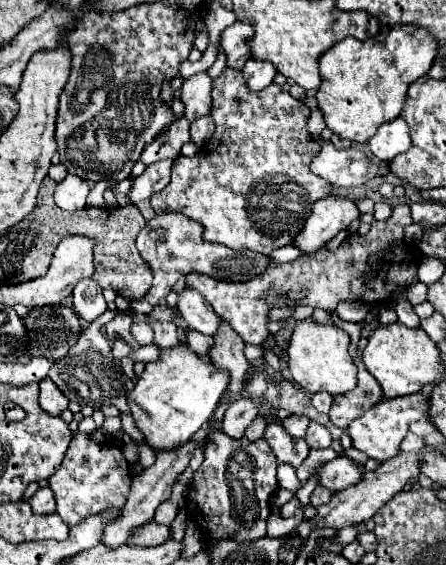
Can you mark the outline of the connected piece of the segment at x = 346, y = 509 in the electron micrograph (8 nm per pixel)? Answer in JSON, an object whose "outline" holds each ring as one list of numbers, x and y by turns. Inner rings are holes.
{"outline":[[398,453,390,461,384,461,376,471,364,471,362,479,338,493,332,495,330,503,316,507,316,515,312,519,314,527,324,529,332,527,334,531,340,531,346,525,356,525,366,519,372,519,374,513,390,501,394,493,398,493,410,479,416,479,420,475,420,453]]}

